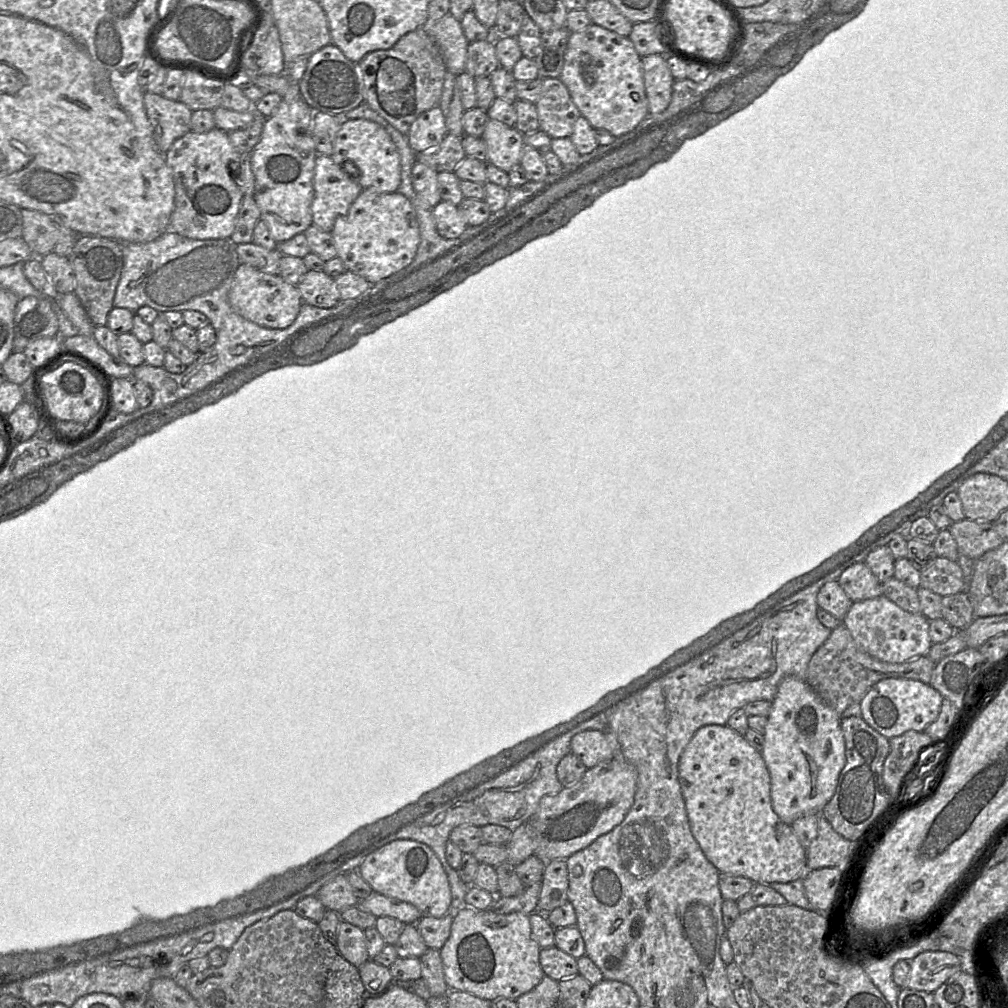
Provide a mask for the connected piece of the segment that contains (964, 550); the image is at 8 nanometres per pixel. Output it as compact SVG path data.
M963 519L952 523L949 532L957 543L959 554L972 560L1003 543L994 522Z

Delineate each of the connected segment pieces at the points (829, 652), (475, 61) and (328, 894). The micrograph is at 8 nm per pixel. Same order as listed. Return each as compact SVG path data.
M840 623L811 657L806 670L806 682L827 705L841 715L848 706L860 703L868 690L881 679L907 678L930 683L934 666L935 663L928 655L903 663L880 661L860 649L850 631Z
M494 37L468 44L466 72L473 77L490 77L498 67L501 66L496 55Z
M339 875L324 885L316 897L326 910L341 913L343 910L358 905L359 899L348 881L346 875Z

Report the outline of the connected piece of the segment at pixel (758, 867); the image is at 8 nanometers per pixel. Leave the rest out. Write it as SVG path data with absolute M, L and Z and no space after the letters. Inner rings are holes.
M710 724L700 727L681 754L679 765L679 782L685 801L685 808L690 824L690 829L707 859L720 873L743 876L751 879L755 884L788 883L803 879L807 868L806 849L800 844L790 825L784 823L771 805L770 774L761 753L751 746L744 736L726 725Z

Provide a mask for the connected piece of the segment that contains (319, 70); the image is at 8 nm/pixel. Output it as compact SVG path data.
M330 43L308 57L306 70L298 82L302 99L312 112L322 112L336 117L343 117L347 112L363 104L362 83L357 63L349 60L343 52Z

